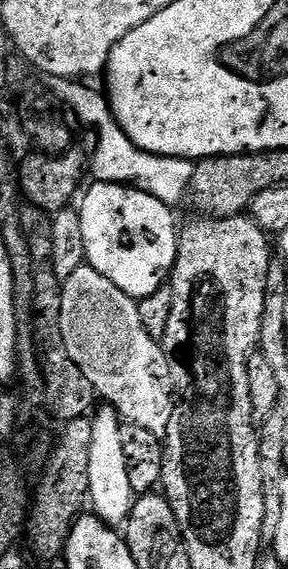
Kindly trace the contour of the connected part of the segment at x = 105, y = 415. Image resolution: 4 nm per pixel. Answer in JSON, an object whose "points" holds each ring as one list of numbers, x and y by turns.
{"points":[[107,405,97,406,91,420,90,469,88,470,90,485,87,498,90,500,91,510,101,522,120,525,131,513,134,502,130,489,130,477,126,477,126,457,122,454,122,433,120,432,122,420,115,409]]}

